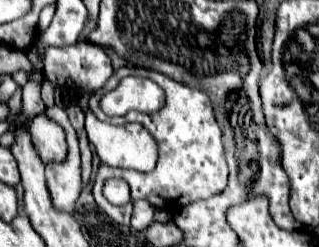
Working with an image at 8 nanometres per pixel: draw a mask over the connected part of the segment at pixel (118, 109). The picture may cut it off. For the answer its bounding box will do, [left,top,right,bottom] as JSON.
[101,77,165,117]

